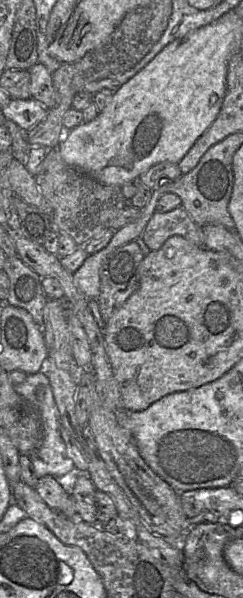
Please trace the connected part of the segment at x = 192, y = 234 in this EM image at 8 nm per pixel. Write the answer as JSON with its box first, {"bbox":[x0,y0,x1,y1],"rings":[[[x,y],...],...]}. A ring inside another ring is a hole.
{"bbox":[140,206,205,251],"rings":[[[182,206],[166,213],[154,212],[140,237],[151,251],[156,251],[164,244],[164,242],[169,237],[175,235],[184,237],[196,246],[205,247],[205,238],[202,231],[202,227],[197,225],[191,219],[187,211]]]}

